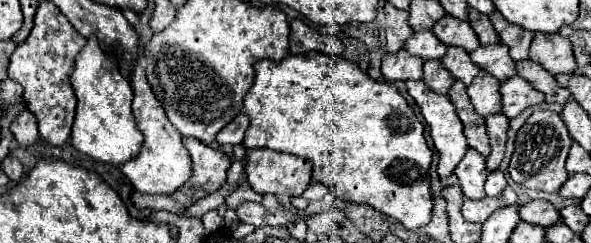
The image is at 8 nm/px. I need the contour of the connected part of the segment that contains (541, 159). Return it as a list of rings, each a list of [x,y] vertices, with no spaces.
[[[536,110],[516,134],[516,150],[514,150],[510,166],[508,166],[512,180],[516,184],[532,188],[532,190],[558,192],[560,186],[568,178],[564,162],[566,162],[570,144],[572,144],[572,138],[566,130],[566,124],[560,118],[560,114],[556,114],[552,110]]]

